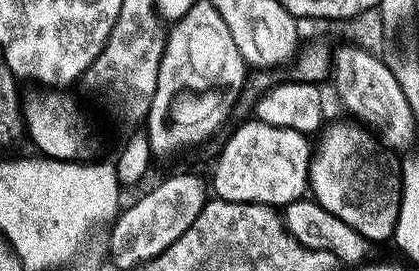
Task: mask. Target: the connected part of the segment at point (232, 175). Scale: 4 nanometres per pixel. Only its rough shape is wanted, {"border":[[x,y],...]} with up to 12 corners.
{"border":[[251,119],[214,169],[219,201],[285,207],[310,187],[312,141]]}

